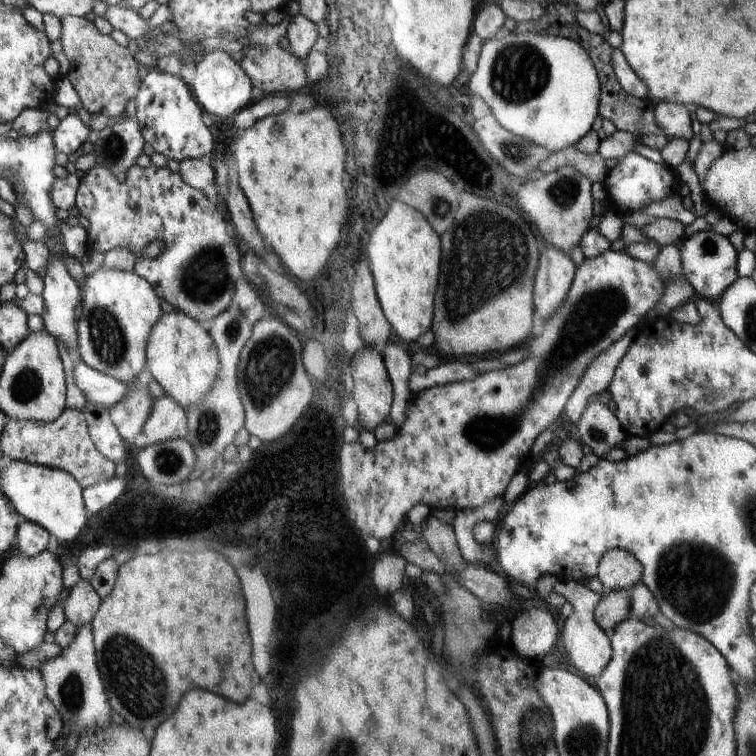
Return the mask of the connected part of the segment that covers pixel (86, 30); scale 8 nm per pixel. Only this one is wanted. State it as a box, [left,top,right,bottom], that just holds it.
[60,15,139,115]

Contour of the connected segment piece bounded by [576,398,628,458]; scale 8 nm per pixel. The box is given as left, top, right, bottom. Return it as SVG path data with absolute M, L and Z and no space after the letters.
M590 401L576 424L581 442L588 444L599 458L628 439L620 421L606 403Z

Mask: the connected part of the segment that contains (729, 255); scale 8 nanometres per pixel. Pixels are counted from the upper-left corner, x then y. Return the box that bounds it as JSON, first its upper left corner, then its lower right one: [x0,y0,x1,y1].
[681,230,739,303]

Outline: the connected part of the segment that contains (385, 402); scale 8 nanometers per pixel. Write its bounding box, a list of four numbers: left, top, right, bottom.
[350,347,393,431]

